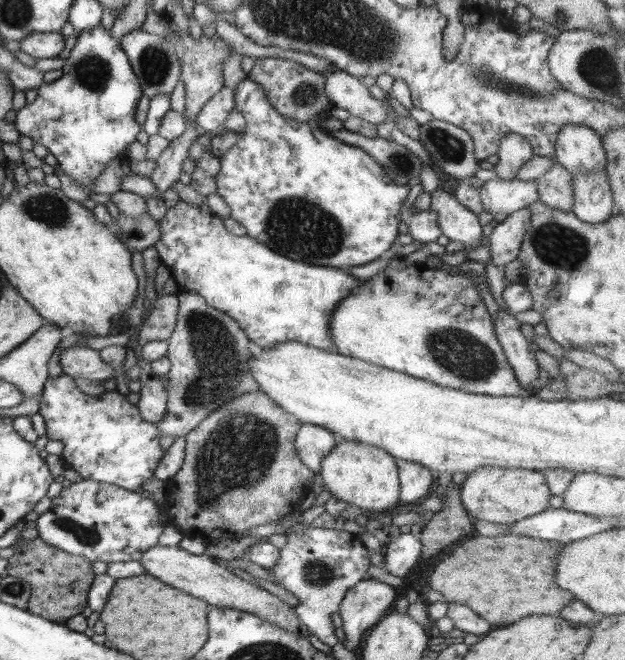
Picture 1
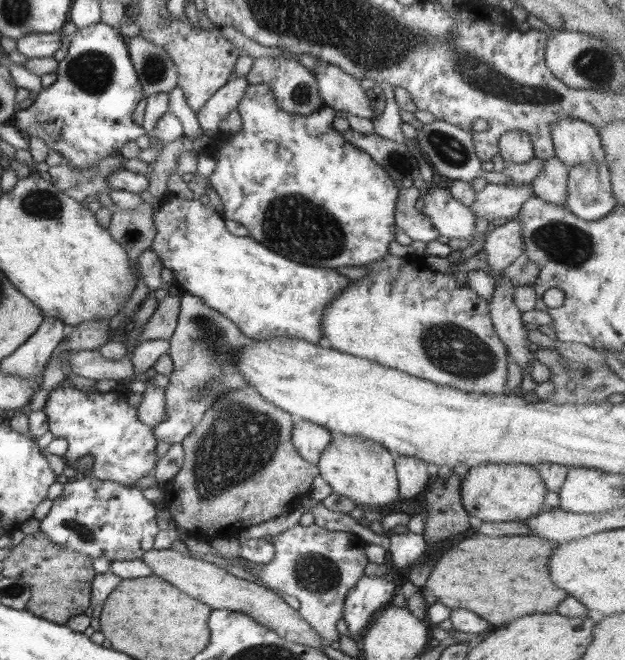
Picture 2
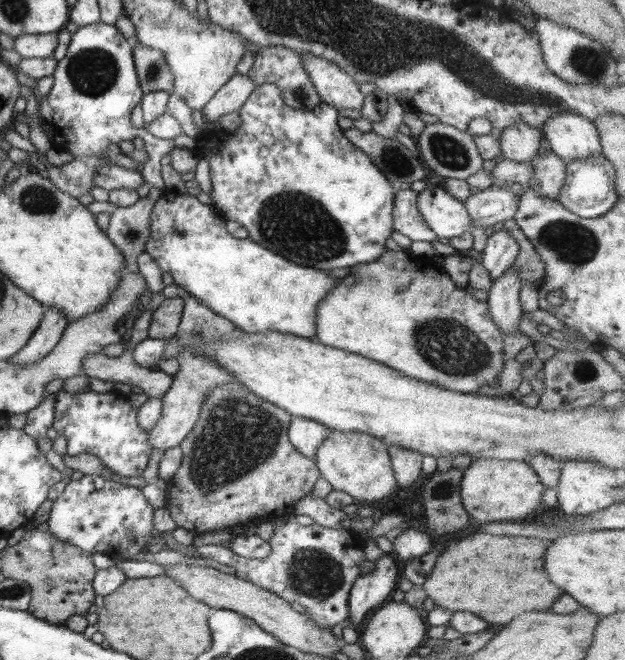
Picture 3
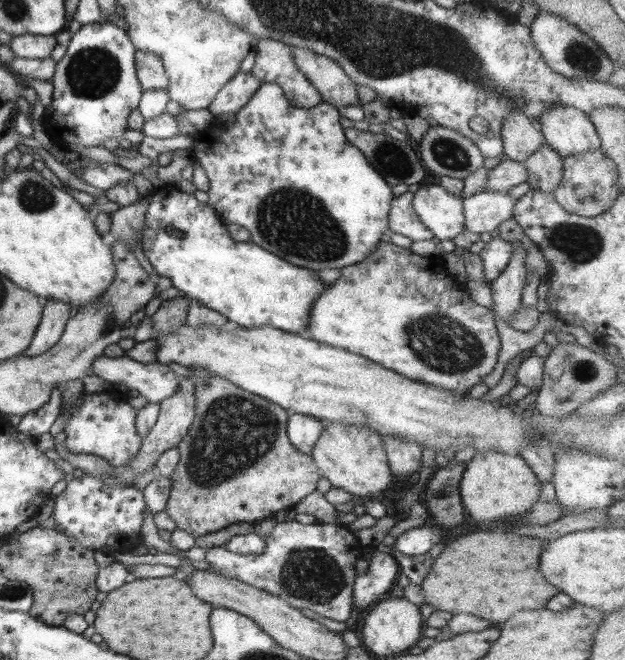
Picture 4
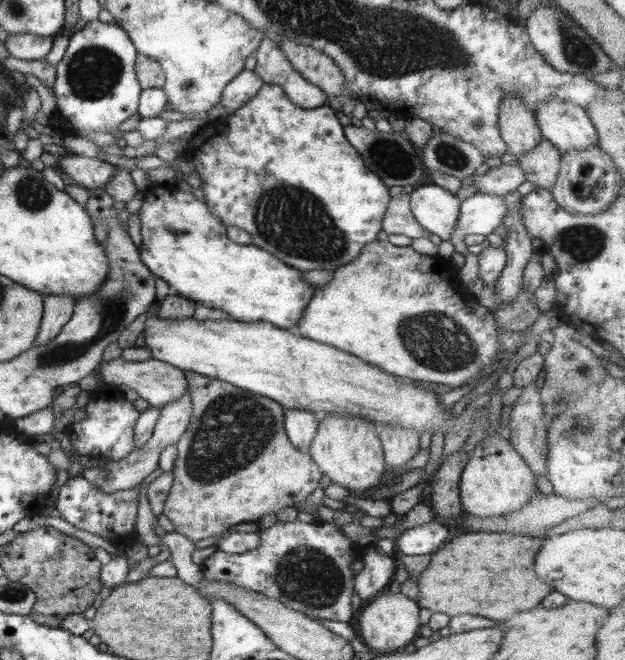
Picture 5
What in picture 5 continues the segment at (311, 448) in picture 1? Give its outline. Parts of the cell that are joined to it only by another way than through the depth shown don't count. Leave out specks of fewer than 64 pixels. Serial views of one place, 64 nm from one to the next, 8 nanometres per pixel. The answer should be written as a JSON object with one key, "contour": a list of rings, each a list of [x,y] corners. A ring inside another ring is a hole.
{"contour":[[[284,410],[284,430],[298,450],[309,452],[310,443],[318,431],[318,416],[302,410]]]}

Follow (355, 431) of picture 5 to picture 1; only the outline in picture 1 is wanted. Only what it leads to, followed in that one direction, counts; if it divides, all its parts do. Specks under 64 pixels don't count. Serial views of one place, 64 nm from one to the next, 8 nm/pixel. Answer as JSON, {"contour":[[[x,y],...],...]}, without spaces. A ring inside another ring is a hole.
{"contour":[[[336,435],[336,440],[338,444],[324,456],[319,471],[328,495],[370,515],[380,514],[396,504],[400,496],[396,459],[381,448],[366,443],[342,439],[340,435]]]}

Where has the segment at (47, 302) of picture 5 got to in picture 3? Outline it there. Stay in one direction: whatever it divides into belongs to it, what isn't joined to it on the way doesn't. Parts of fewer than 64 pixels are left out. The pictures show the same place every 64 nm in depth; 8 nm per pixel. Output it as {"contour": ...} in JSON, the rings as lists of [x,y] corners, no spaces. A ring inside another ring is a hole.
{"contour":[[[45,307],[42,322],[30,337],[30,341],[16,355],[11,356],[6,363],[14,366],[27,366],[48,355],[61,340],[68,326],[66,315],[58,307]]]}

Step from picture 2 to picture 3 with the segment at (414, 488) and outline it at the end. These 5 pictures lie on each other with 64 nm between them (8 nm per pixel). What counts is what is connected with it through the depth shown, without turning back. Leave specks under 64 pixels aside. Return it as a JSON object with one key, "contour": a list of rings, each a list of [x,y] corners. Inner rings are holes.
{"contour":[[[390,445],[388,452],[399,489],[408,488],[414,485],[419,478],[426,477],[422,470],[423,456],[416,451]]]}

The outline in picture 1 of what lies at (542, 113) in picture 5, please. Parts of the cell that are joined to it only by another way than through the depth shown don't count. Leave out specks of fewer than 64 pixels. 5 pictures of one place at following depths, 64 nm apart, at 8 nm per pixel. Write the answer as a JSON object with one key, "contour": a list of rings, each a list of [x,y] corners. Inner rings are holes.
{"contour":[[[575,124],[562,125],[558,131],[553,157],[572,176],[605,170],[607,163],[601,137],[591,128]]]}

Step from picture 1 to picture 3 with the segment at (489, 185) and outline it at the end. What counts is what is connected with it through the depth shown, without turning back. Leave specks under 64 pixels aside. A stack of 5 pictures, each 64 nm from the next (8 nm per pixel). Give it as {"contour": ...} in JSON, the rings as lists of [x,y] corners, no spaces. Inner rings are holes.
{"contour":[[[493,184],[466,199],[465,206],[472,220],[472,227],[482,226],[491,231],[494,224],[510,220],[518,209],[520,195],[515,195],[510,188]]]}

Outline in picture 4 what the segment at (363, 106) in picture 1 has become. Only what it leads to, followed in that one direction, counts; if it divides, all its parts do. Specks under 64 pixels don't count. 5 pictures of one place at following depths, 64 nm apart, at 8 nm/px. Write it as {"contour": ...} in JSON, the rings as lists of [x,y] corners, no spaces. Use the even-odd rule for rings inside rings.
{"contour":[[[292,47],[292,56],[294,56],[294,62],[304,72],[304,76],[308,78],[310,84],[320,92],[323,102],[330,103],[335,107],[361,104],[356,84],[352,82],[350,76],[344,72],[344,69],[337,62],[302,47]]]}

